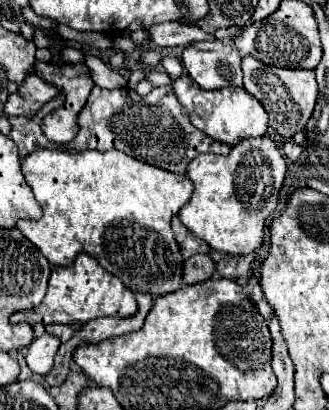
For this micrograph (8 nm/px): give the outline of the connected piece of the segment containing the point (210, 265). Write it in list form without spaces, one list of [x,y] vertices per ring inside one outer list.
[[[201,254],[201,256],[191,256],[189,260],[185,260],[185,278],[183,284],[197,284],[197,282],[205,282],[209,278],[213,278],[215,274],[215,262]]]

